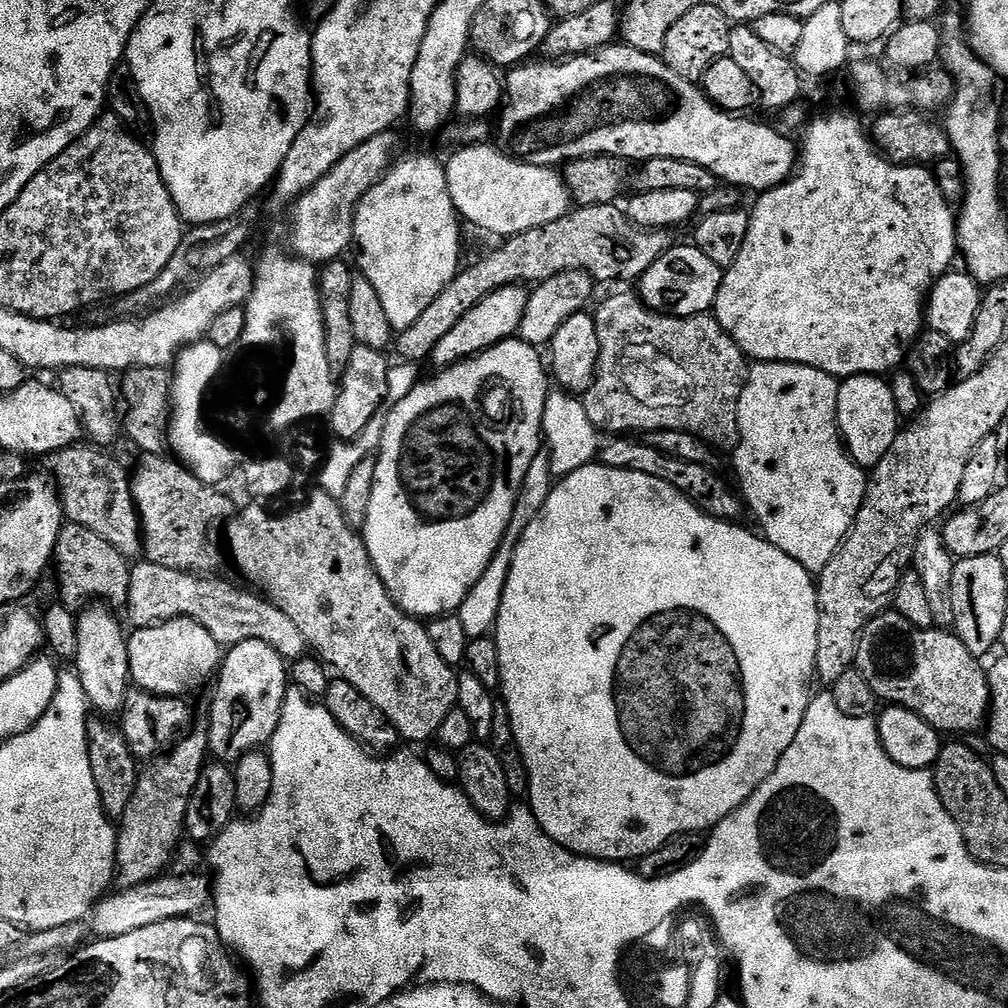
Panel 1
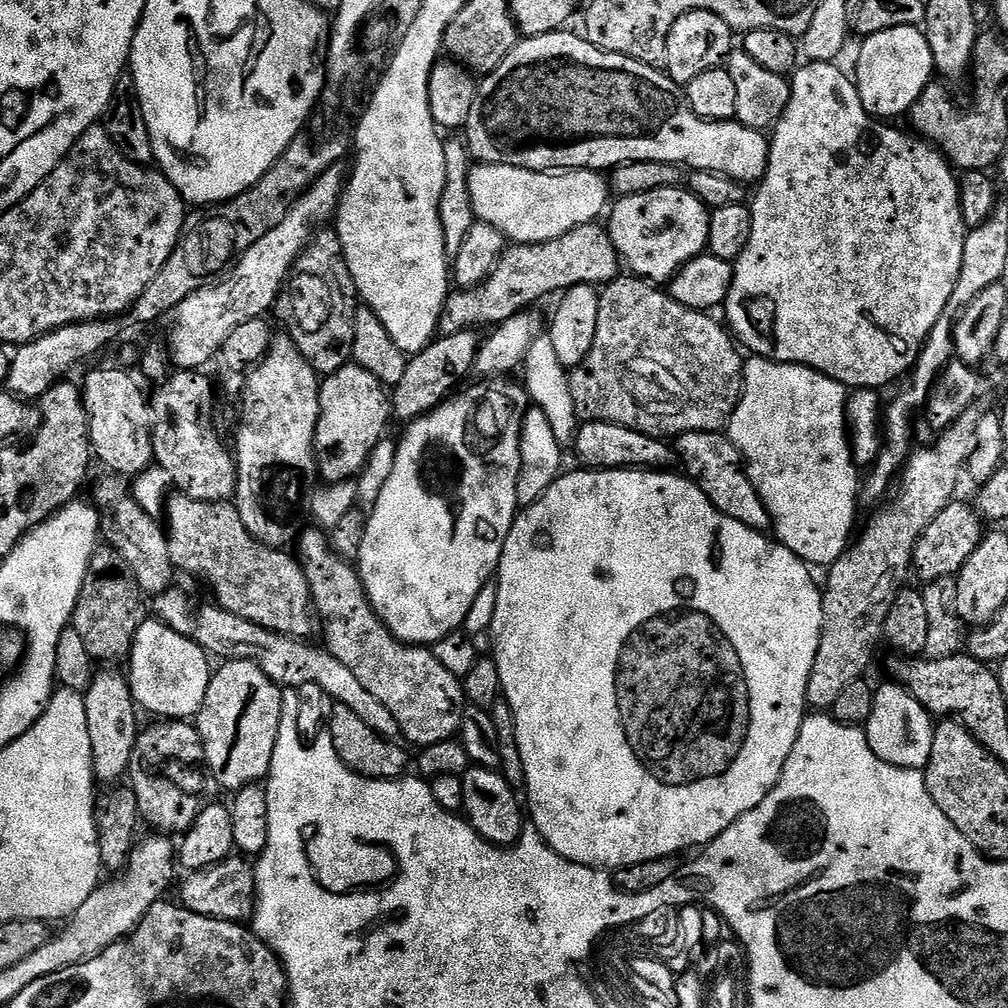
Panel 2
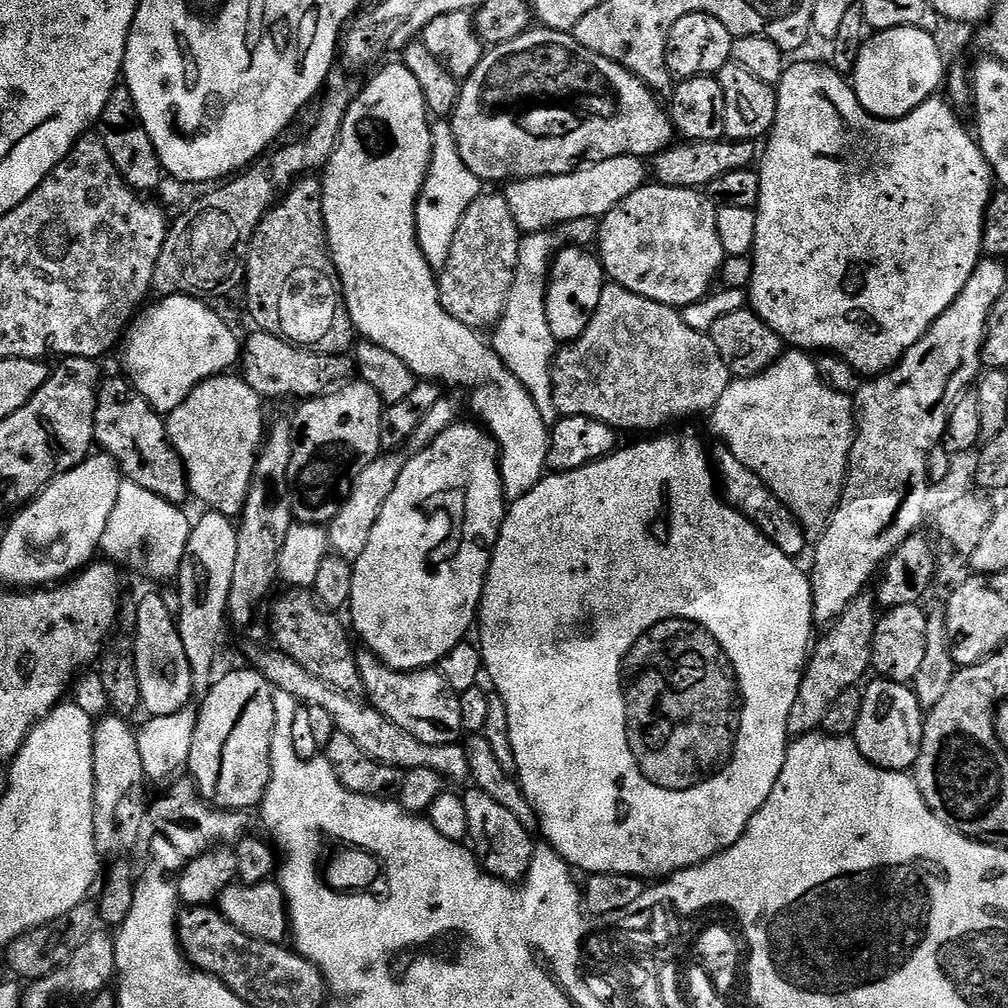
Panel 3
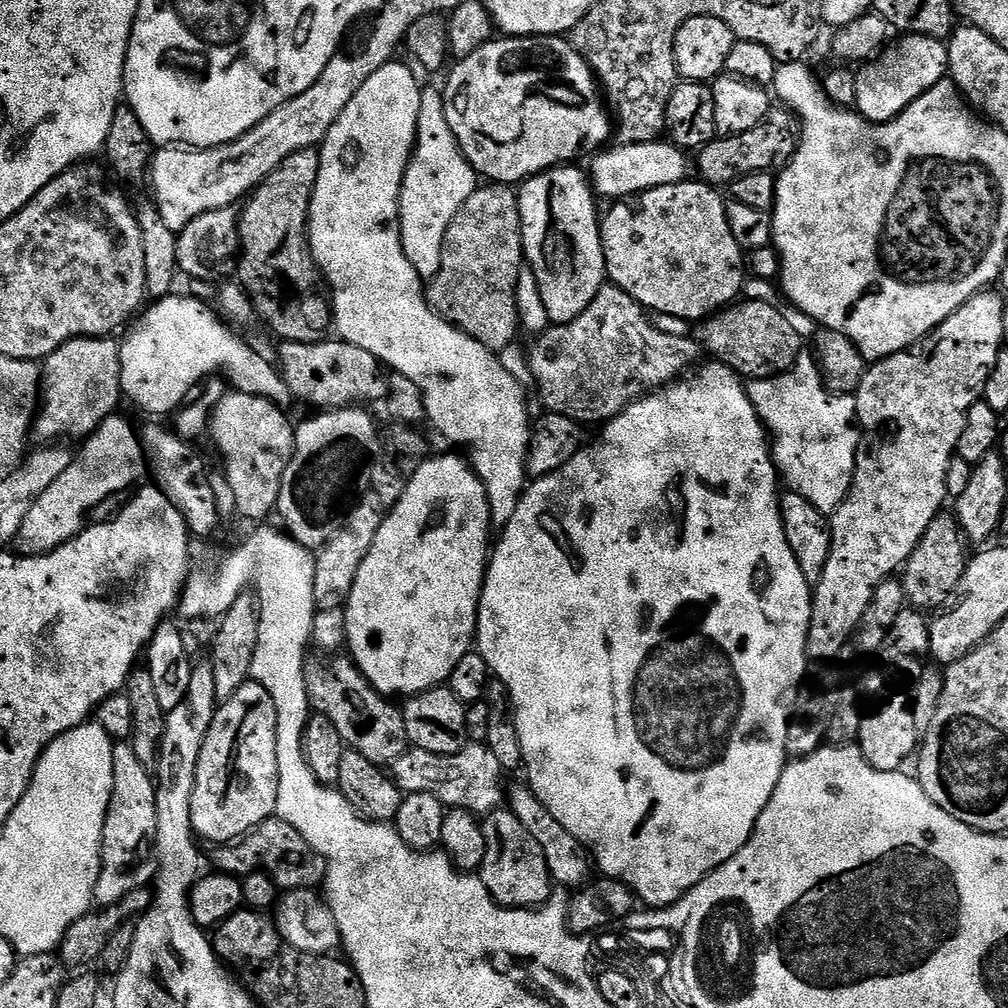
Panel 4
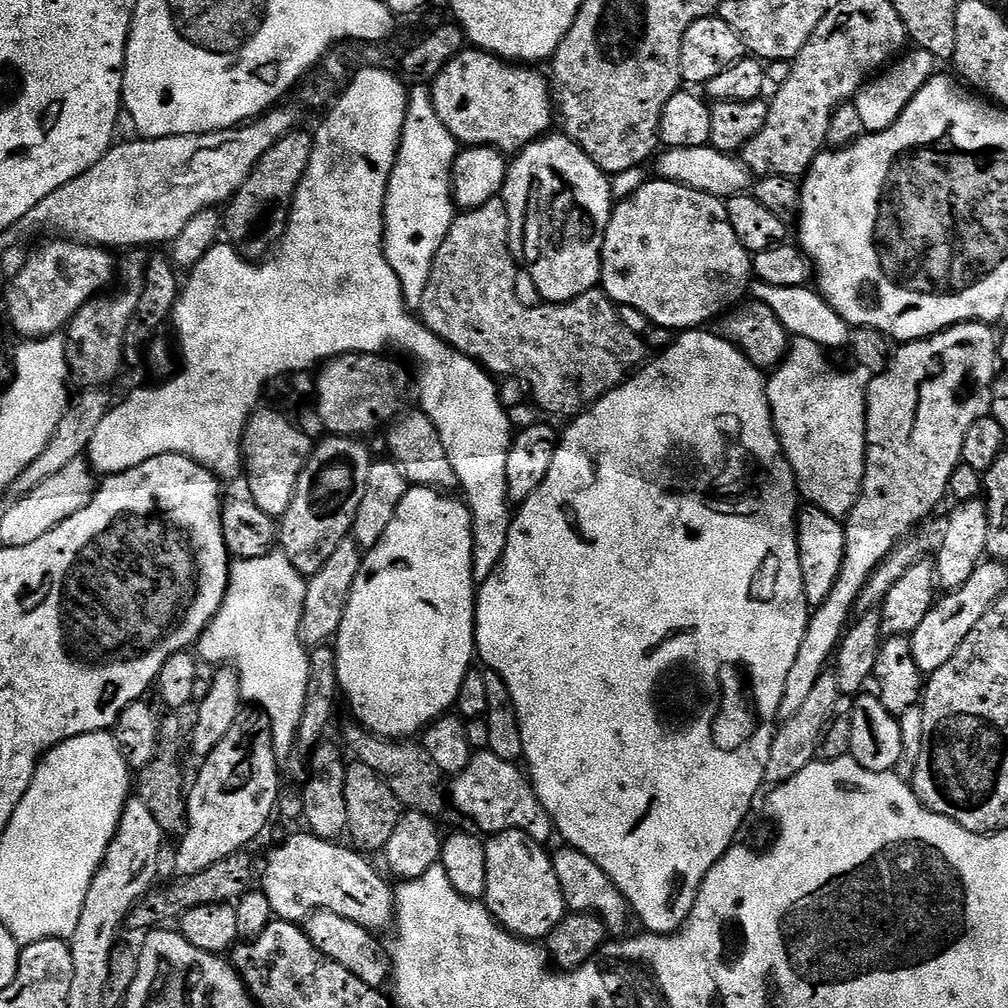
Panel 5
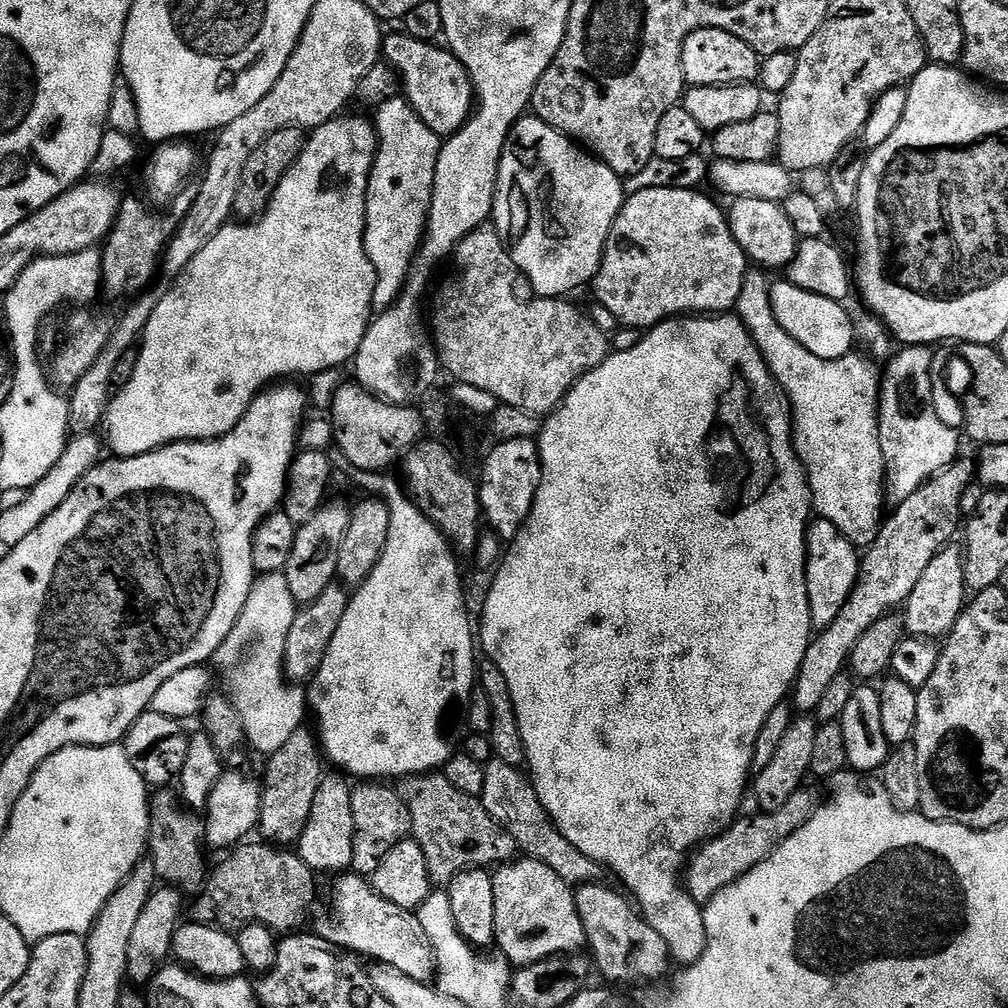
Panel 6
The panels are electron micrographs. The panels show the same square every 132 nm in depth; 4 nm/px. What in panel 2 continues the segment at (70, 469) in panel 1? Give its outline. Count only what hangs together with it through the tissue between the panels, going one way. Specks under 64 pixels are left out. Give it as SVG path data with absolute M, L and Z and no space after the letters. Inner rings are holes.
M106 474L104 476L95 486L94 498L92 498L101 519L101 537L109 547L122 555L123 560L130 566L130 570L139 584L141 593L145 595L150 594L150 596L160 595L168 588L173 587L175 583L174 575L176 575L173 560L170 558L167 533L161 525L160 527L156 525L157 521L140 507L131 492L129 483L123 477L116 474Z

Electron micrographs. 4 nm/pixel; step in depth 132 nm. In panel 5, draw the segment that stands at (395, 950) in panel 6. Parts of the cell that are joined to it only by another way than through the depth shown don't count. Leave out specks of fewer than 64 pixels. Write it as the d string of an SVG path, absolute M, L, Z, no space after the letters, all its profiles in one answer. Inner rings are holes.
M307 830L293 834L289 840L281 842L277 848L268 852L268 865L264 868L263 891L270 898L273 917L291 924L307 921L309 916L322 910L330 910L334 914L342 914L350 922L358 922L358 926L369 930L384 928L393 923L396 911L396 897L393 885L388 885L380 877L380 872L371 864L367 855L356 851L355 847L343 848L343 843L334 840L323 840Z

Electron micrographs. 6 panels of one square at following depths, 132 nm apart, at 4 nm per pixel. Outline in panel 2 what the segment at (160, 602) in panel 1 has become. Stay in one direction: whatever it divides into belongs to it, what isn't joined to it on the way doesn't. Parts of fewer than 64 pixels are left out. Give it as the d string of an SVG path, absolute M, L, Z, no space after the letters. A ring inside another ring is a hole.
M173 586L165 592L157 595L155 615L170 630L190 638L198 647L203 648L209 657L224 656L225 661L230 660L255 660L257 666L262 669L275 684L279 684L281 689L300 689L304 683L314 683L320 686L329 696L330 700L337 704L350 706L370 730L389 738L396 738L401 735L398 722L390 710L358 678L354 675L354 670L350 666L342 666L334 654L328 652L327 647L319 646L315 648L308 640L295 640L292 636L283 636L277 632L266 630L254 622L246 622L246 618L238 618L238 614L230 614L225 608L211 606L205 612L200 612L195 616L192 613L192 600L183 592L179 586Z

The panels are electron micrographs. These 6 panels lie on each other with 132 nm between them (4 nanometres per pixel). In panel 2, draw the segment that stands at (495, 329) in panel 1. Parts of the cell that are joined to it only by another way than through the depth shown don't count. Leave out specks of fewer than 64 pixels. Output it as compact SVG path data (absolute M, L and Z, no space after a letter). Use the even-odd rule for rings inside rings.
M475 331L459 332L458 334L437 335L432 343L415 353L406 366L406 375L390 392L390 412L403 422L411 422L419 416L434 411L444 403L446 397L457 387L459 380L464 380L475 369L476 356L480 352L482 340Z

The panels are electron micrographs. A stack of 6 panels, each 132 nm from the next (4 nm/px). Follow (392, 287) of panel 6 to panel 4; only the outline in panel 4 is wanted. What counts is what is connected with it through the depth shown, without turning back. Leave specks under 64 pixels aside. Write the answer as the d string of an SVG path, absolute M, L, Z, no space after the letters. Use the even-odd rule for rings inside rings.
M425 87L420 93L416 146L400 187L400 241L406 258L421 277L431 278L440 268L446 230L462 202L478 187L476 171L460 153L446 122L444 98L439 87Z

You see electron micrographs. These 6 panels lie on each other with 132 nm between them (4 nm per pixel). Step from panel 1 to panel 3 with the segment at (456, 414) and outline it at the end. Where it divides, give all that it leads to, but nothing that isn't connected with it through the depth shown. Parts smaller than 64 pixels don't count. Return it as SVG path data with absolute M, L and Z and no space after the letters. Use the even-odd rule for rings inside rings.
M457 422L438 438L426 450L415 453L409 459L408 464L402 470L398 482L394 486L394 494L386 498L386 506L382 506L382 514L378 514L378 522L374 522L374 530L370 530L370 538L366 550L354 562L352 573L354 574L354 590L350 601L350 613L352 612L351 627L356 627L355 635L364 639L363 647L373 652L384 664L391 668L397 668L399 672L414 672L428 670L439 665L440 659L454 646L458 646L465 639L468 627L475 625L478 620L480 600L484 596L484 582L488 579L488 566L492 563L492 550L496 546L496 540L500 536L500 527L504 521L506 511L506 493L504 482L500 479L500 448L496 445L496 439L491 432L485 430L479 423L464 424Z

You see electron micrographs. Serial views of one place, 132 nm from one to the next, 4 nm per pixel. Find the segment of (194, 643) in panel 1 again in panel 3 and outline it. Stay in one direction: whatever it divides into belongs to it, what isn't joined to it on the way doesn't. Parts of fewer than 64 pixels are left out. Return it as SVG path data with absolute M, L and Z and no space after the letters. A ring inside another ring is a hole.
M159 594L148 596L136 608L136 673L140 687L140 702L149 717L174 714L189 707L194 693L190 662L183 650L177 621L166 610Z

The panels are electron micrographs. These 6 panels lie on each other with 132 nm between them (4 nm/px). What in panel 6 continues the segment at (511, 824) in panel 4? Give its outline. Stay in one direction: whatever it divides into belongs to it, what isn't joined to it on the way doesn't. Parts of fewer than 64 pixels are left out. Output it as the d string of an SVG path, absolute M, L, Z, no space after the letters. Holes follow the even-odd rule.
M516 858L495 869L495 943L512 966L537 964L558 956L576 954L585 947L586 937L573 889L541 860Z

